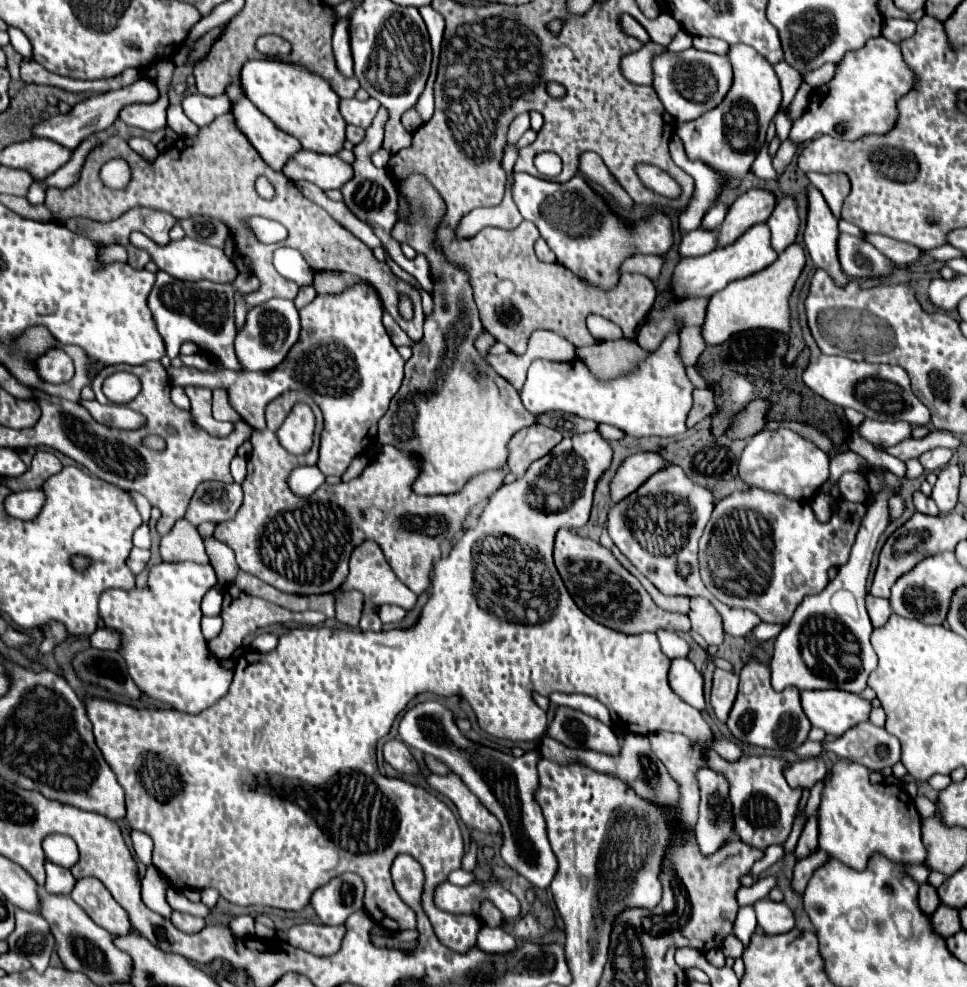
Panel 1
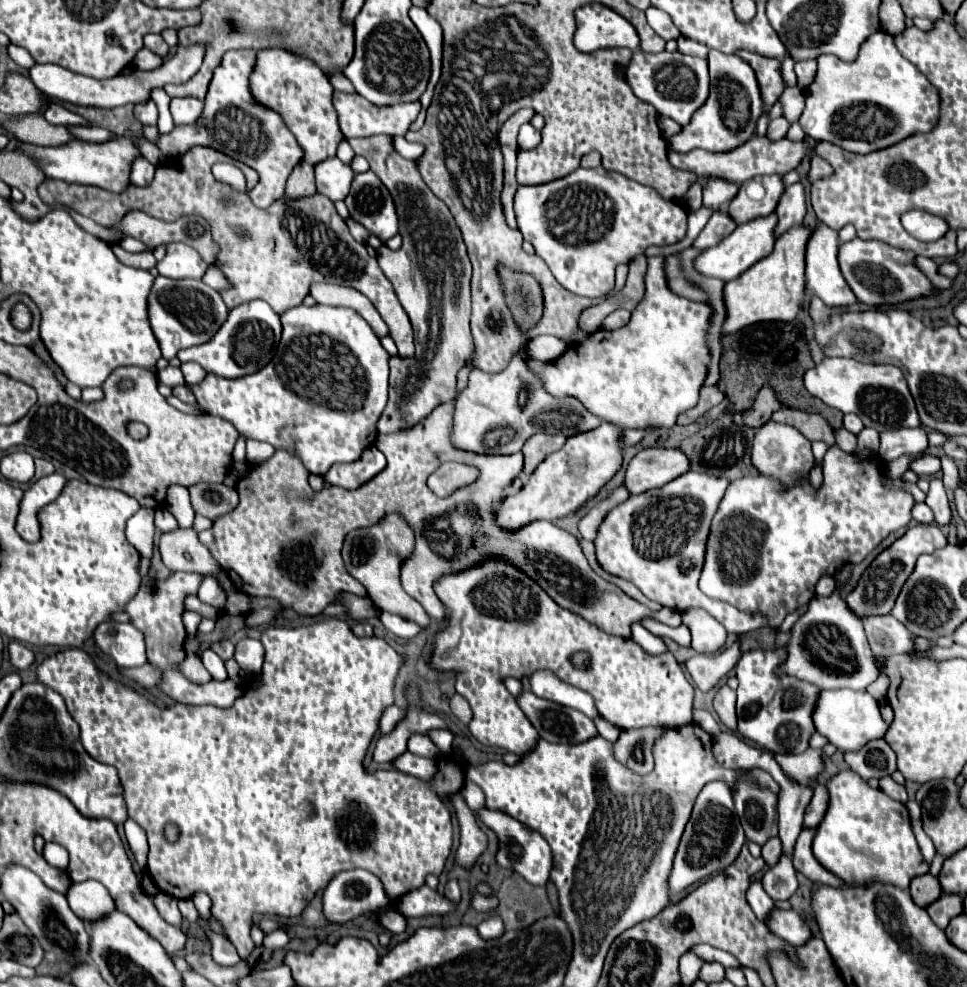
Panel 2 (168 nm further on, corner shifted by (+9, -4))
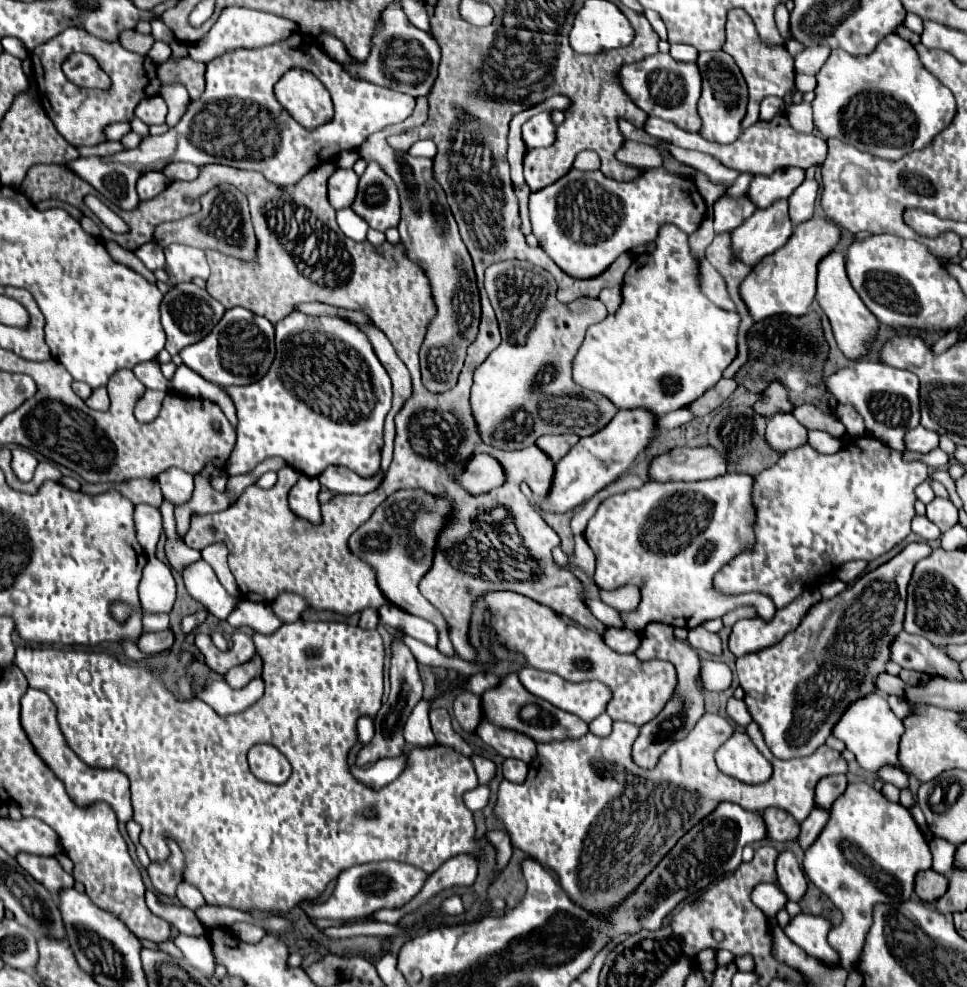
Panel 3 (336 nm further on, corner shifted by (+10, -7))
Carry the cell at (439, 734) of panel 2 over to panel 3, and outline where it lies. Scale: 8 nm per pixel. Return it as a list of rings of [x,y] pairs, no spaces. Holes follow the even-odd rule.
[[[422,699],[413,709],[405,723],[405,731],[403,737],[407,743],[415,745],[415,747],[423,747],[423,745],[435,745],[435,735],[429,727],[429,711],[432,700]]]

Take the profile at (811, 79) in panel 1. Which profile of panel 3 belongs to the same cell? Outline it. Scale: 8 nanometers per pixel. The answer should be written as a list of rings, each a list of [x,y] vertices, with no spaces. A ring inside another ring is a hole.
[[[807,47],[795,57],[795,71],[801,75],[815,75],[823,67],[829,55],[831,55],[829,47]]]

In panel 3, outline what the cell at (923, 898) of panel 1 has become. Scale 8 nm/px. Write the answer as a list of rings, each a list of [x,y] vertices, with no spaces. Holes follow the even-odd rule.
[[[927,869],[927,871],[919,871],[917,875],[915,893],[923,901],[937,901],[947,891],[947,885],[949,885],[947,877],[943,877],[933,869]]]

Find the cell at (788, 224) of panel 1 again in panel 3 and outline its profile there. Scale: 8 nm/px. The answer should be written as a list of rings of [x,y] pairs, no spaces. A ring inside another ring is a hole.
[[[805,179],[793,191],[793,195],[789,197],[789,215],[795,225],[813,217],[817,193],[819,193],[819,183],[815,179]]]

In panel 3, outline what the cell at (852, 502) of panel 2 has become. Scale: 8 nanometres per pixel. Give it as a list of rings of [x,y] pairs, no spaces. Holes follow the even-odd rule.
[[[857,437],[855,441],[849,441],[847,447],[839,449],[837,453],[833,455],[823,455],[823,453],[817,453],[809,443],[805,445],[799,445],[795,447],[795,451],[787,451],[781,455],[779,463],[775,463],[775,467],[763,471],[759,477],[755,477],[755,487],[753,487],[753,497],[755,497],[755,505],[757,505],[757,523],[755,523],[755,537],[757,537],[757,543],[755,543],[755,549],[753,551],[747,551],[747,553],[741,553],[737,555],[727,567],[723,567],[717,577],[715,577],[715,587],[723,593],[747,593],[747,591],[761,591],[765,595],[769,595],[775,603],[775,607],[785,607],[789,605],[795,597],[801,595],[801,591],[805,589],[805,585],[813,585],[815,577],[817,575],[825,575],[825,573],[833,573],[835,569],[839,569],[843,563],[847,561],[855,561],[855,559],[865,559],[865,561],[873,561],[875,557],[881,557],[883,553],[891,551],[897,543],[901,543],[909,533],[911,533],[911,519],[915,517],[915,509],[913,509],[913,503],[915,503],[915,487],[923,481],[929,479],[929,467],[915,459],[915,461],[907,461],[903,457],[903,451],[895,451],[891,447],[887,447],[885,443],[879,443],[879,439],[875,437]]]

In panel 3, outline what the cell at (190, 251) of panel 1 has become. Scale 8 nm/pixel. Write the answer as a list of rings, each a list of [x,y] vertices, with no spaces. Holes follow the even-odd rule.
[[[167,245],[163,247],[165,259],[167,259],[167,275],[171,283],[191,281],[193,277],[207,279],[209,277],[209,265],[205,259],[205,251],[187,247],[187,245]]]

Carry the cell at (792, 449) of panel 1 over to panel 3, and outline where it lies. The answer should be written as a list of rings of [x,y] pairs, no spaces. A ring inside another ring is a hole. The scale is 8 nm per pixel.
[[[775,413],[767,423],[767,441],[775,451],[785,453],[807,443],[807,429],[791,413]]]

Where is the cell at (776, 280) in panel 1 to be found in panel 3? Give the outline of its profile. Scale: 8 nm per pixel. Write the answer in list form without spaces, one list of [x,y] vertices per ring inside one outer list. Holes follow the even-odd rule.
[[[813,217],[795,227],[791,239],[773,255],[767,255],[741,283],[741,297],[747,303],[755,321],[767,319],[771,315],[795,315],[801,317],[809,311],[815,299],[817,285],[817,265],[823,257],[835,251],[841,239],[841,229],[827,217]]]

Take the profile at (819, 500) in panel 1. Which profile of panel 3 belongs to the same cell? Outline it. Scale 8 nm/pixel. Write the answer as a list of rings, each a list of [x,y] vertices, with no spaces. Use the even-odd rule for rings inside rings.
[[[809,431],[809,445],[815,447],[819,453],[837,453],[841,439],[825,433],[825,431]]]

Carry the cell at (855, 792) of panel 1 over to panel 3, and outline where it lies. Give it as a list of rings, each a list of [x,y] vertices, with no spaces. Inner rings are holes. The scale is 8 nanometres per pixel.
[[[849,783],[847,791],[831,805],[831,817],[825,829],[805,851],[803,869],[807,877],[843,911],[843,923],[829,933],[829,943],[837,949],[841,967],[851,971],[859,963],[867,931],[873,923],[873,907],[877,903],[903,903],[911,899],[917,871],[931,869],[931,851],[907,807],[887,801],[881,791],[875,791],[867,783]]]

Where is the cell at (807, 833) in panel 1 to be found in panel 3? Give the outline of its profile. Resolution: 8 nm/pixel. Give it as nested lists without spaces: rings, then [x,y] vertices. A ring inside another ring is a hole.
[[[829,775],[823,777],[815,789],[815,803],[829,809],[833,801],[847,789],[847,775]]]

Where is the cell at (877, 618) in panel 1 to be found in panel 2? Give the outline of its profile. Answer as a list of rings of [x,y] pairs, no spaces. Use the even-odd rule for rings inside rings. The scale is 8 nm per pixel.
[[[864,616],[862,622],[876,656],[904,654],[912,648],[912,634],[894,616]]]

